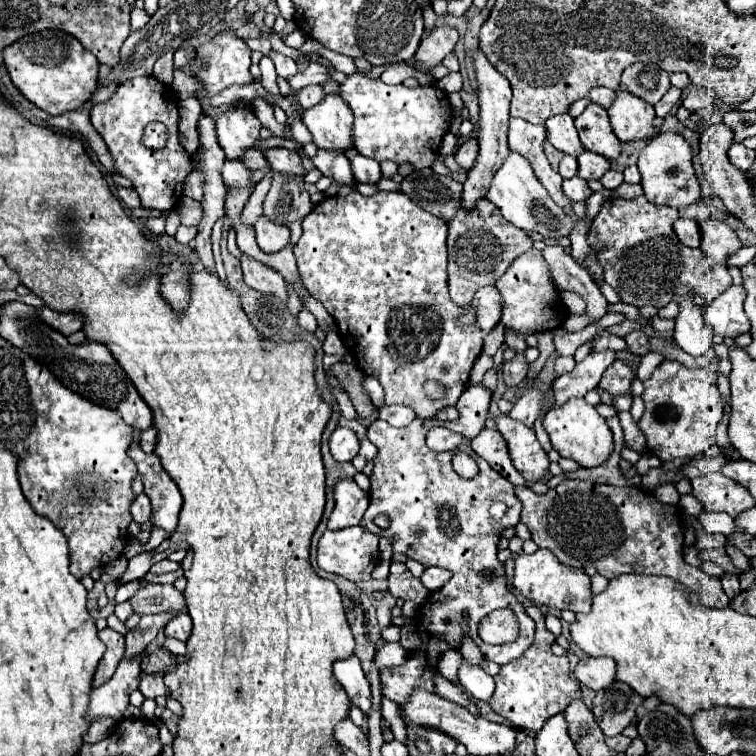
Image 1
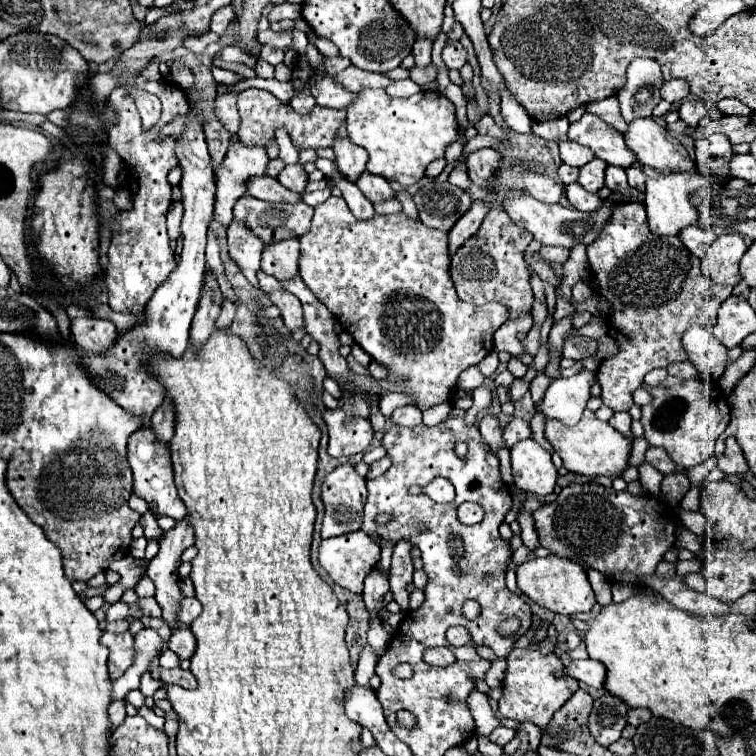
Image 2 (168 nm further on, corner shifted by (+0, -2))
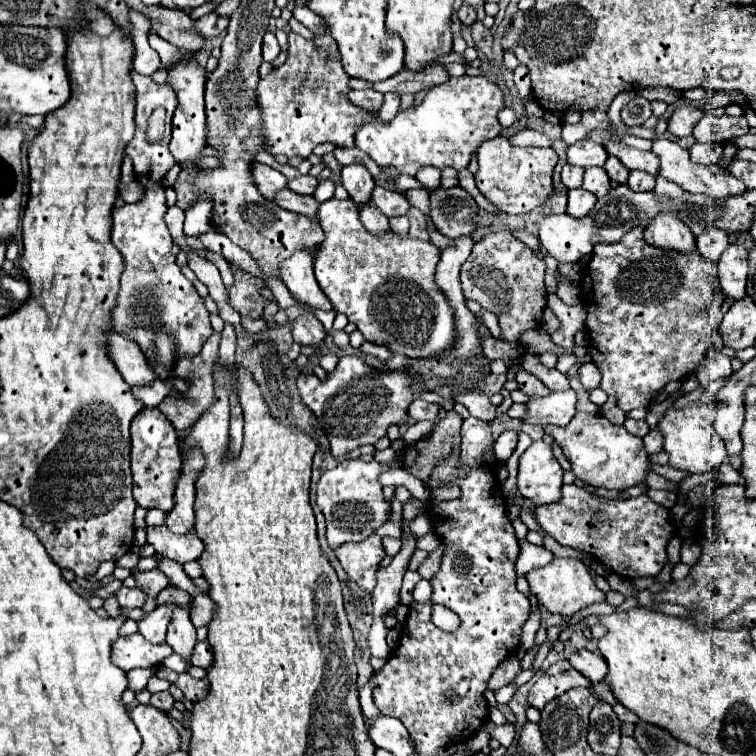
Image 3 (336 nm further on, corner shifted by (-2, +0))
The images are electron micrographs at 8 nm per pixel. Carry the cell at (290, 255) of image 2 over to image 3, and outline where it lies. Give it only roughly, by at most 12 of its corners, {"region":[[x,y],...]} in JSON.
{"region":[[295,251],[279,265],[287,289],[317,309],[331,309],[313,275],[313,257]]}

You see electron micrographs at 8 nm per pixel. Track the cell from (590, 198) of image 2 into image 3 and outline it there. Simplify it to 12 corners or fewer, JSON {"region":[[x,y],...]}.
{"region":[[569,189],[567,213],[585,217],[597,197],[585,189]]}

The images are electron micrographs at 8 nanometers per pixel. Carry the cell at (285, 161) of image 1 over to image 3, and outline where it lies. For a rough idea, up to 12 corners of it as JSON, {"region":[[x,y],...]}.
{"region":[[311,175],[289,179],[291,191],[313,195],[319,181]]}

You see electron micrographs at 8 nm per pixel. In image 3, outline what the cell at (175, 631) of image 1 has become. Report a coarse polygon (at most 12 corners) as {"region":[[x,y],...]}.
{"region":[[199,641],[191,653],[191,665],[211,667],[211,645]]}

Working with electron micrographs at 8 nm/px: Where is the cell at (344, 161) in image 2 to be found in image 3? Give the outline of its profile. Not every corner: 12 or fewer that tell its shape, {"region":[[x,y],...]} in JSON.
{"region":[[357,163],[341,169],[341,185],[361,205],[375,187],[369,169]]}

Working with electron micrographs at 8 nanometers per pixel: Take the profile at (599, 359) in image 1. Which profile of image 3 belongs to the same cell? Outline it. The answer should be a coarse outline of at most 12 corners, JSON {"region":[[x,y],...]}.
{"region":[[573,389],[529,399],[521,421],[567,427],[577,413]]}

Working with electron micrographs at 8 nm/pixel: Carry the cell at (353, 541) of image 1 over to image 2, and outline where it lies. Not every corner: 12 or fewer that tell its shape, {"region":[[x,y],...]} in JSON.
{"region":[[363,531],[325,539],[321,567],[343,589],[363,593],[379,543]]}

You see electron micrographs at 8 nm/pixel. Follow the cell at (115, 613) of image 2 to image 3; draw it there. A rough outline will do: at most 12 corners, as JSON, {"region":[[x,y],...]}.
{"region":[[121,587],[117,601],[123,609],[143,607],[147,595],[141,589]]}

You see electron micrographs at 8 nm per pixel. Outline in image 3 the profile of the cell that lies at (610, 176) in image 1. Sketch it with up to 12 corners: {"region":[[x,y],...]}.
{"region":[[617,157],[603,167],[611,181],[627,185],[629,169]]}

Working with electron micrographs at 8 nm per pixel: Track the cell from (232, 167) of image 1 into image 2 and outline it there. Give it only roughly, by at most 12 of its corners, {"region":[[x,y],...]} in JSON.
{"region":[[253,177],[247,193],[271,203],[297,203],[301,195],[273,177]]}

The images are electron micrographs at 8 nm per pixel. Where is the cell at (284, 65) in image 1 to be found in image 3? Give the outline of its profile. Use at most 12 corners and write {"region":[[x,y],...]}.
{"region":[[265,33],[263,59],[271,63],[279,53],[273,33]]}

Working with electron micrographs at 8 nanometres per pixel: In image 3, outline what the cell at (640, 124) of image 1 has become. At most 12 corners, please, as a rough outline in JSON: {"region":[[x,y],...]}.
{"region":[[653,139],[659,175],[689,193],[745,191],[725,167],[693,163],[675,141]]}

